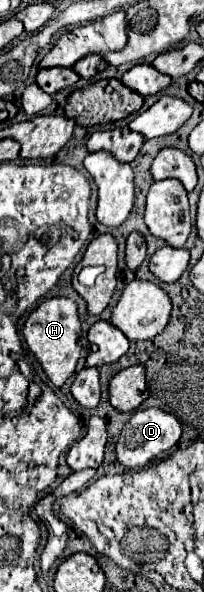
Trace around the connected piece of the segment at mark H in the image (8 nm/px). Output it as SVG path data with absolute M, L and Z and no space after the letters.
M49 298L41 302L25 320L23 324L23 336L27 348L35 354L37 362L43 366L47 378L53 386L63 386L65 380L73 374L77 360L79 360L79 332L81 322L77 314L77 304L69 298Z

